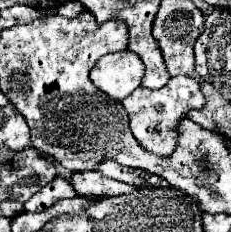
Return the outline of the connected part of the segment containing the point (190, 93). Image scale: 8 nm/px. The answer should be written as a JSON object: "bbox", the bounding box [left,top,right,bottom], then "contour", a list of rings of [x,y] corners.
{"bbox":[122,76,204,156],"contour":[[[174,76],[160,90],[148,90],[138,86],[126,100],[122,100],[122,106],[130,116],[130,130],[138,138],[138,142],[146,150],[164,156],[174,152],[174,138],[176,138],[174,126],[178,126],[178,122],[186,116],[188,108],[202,108],[204,96],[200,92],[200,84],[194,78]]]}

